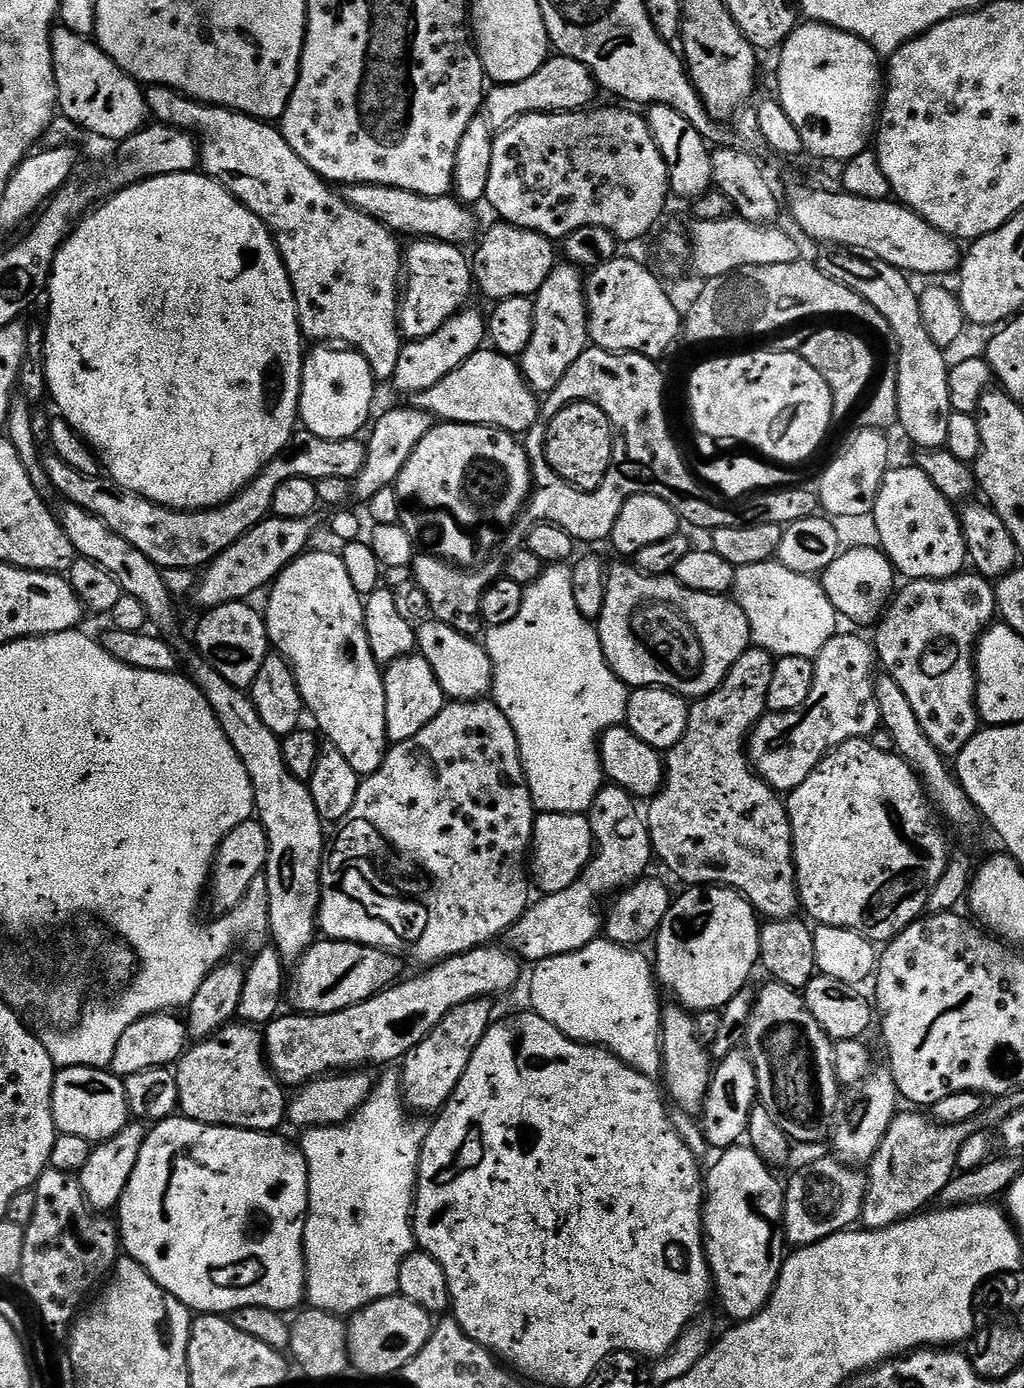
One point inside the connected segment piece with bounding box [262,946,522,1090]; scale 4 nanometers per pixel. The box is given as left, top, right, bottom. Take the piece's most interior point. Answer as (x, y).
(300, 1048)

